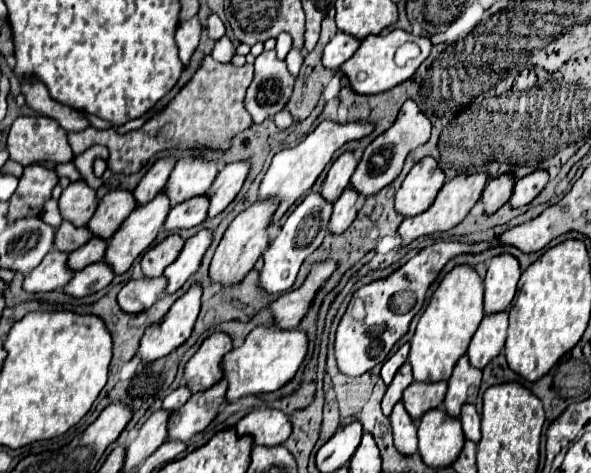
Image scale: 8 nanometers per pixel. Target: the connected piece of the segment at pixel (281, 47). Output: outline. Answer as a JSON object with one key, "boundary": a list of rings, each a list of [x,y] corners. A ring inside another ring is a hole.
{"boundary":[[[280,34],[280,36],[276,38],[276,52],[278,52],[278,58],[284,60],[286,54],[290,52],[290,48],[292,48],[292,38],[290,38],[290,34]]]}

